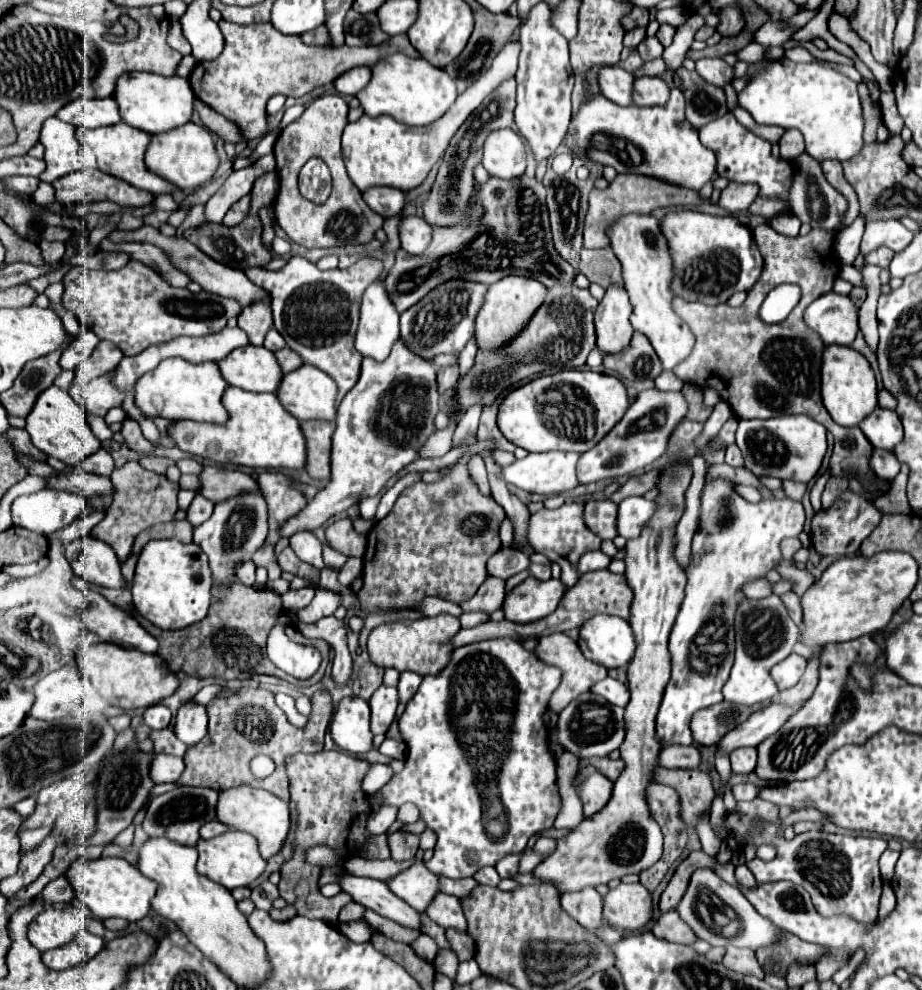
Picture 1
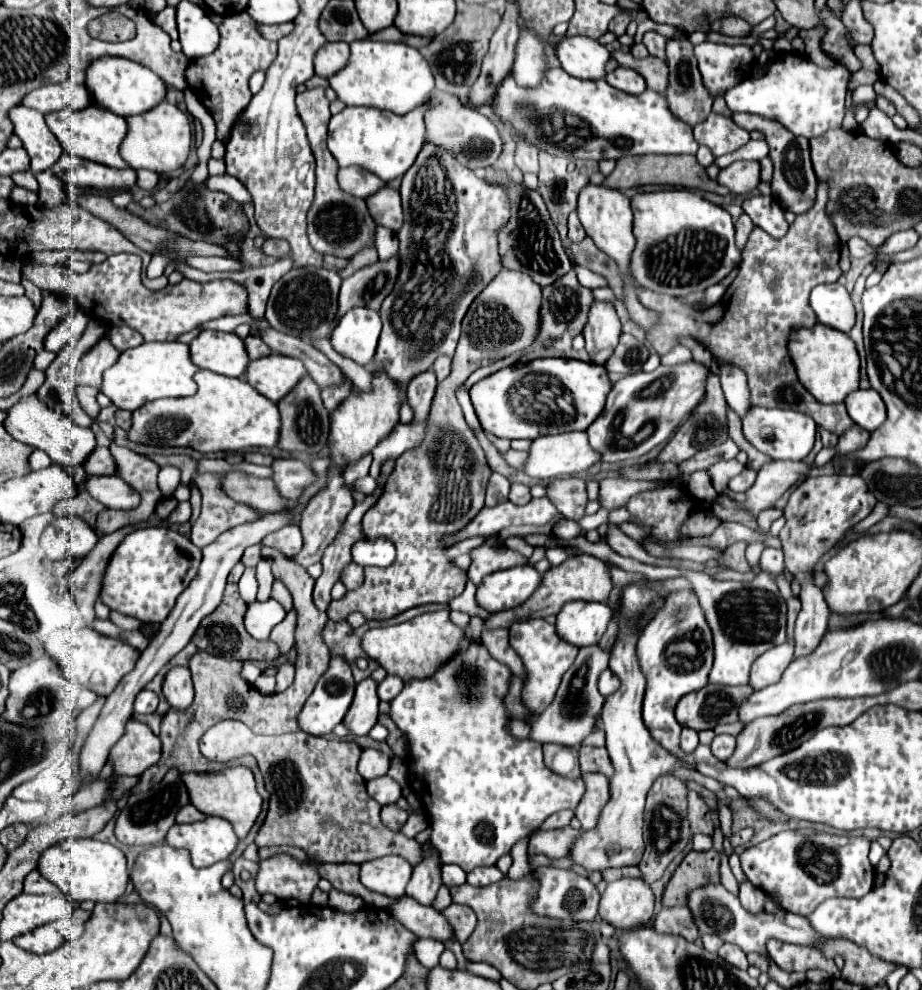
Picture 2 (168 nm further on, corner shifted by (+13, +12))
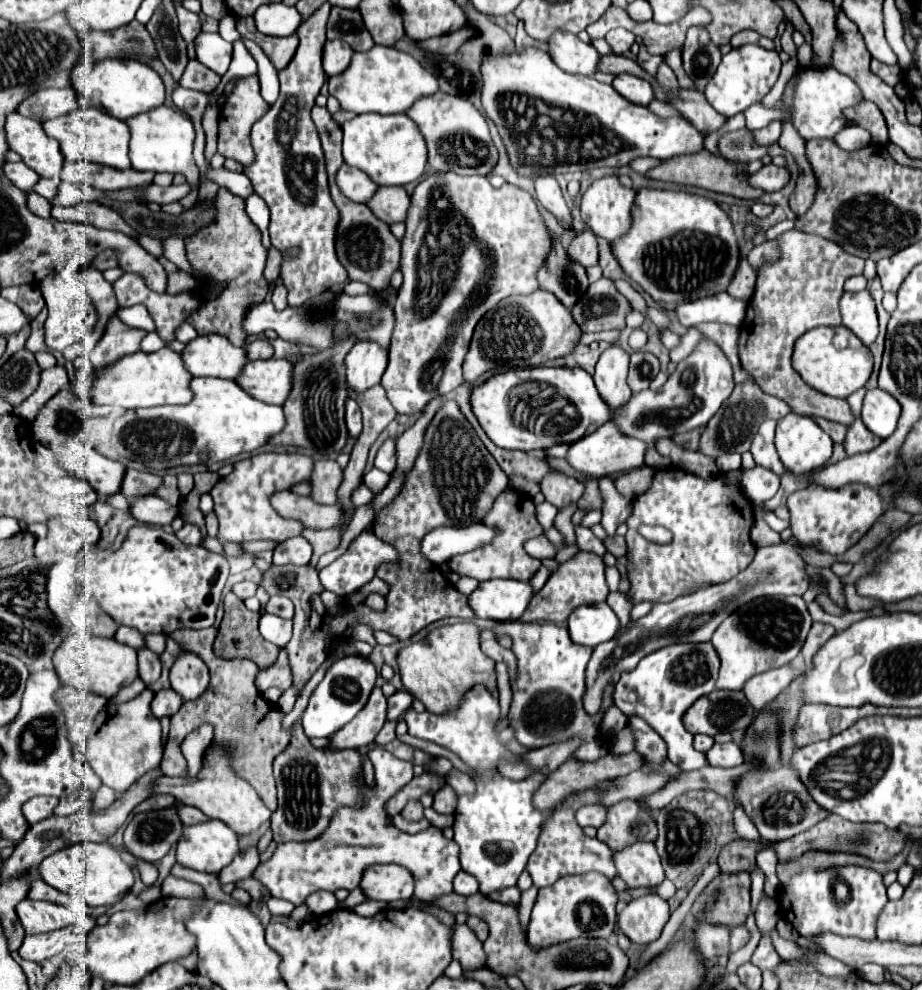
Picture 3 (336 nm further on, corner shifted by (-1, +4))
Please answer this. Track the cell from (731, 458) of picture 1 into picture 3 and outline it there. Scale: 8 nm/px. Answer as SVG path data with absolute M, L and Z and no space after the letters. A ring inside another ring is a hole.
M722 454L720 458L716 458L716 466L720 472L730 472L730 470L738 470L740 468L740 454Z

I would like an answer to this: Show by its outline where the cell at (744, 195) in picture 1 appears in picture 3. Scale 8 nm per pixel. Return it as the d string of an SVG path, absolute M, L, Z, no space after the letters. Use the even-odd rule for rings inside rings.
M774 164L764 166L762 170L758 170L756 174L750 176L750 186L760 188L764 192L776 192L780 188L784 188L790 180L790 172L788 168L780 168Z

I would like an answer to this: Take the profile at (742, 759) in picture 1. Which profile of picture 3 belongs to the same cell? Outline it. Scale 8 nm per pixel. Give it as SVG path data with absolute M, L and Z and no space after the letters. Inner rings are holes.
M734 742L714 744L712 750L706 752L706 758L708 758L710 766L720 766L720 768L734 768L734 766L740 766L744 762L742 750Z

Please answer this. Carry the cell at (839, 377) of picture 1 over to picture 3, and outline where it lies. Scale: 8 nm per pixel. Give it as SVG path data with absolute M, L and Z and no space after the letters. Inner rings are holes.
M842 324L816 326L804 332L794 344L792 364L808 386L836 398L848 398L852 392L860 390L872 374L870 350L856 338L856 334L852 334L852 330L848 330Z

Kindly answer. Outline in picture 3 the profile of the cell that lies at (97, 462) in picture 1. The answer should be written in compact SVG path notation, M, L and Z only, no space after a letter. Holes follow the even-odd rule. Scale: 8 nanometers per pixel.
M128 470L122 482L122 494L130 498L138 498L144 494L154 494L156 486L160 486L162 478L150 472L138 472L138 470Z

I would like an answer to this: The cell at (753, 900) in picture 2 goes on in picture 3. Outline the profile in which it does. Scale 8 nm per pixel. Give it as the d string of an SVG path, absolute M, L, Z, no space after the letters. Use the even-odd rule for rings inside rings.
M762 936L762 938L760 938L760 944L758 944L756 952L752 954L750 962L752 962L756 968L760 968L760 970L772 970L774 966L778 966L780 956L776 954L776 950L774 950L774 946L772 946L772 942L770 942L768 936Z

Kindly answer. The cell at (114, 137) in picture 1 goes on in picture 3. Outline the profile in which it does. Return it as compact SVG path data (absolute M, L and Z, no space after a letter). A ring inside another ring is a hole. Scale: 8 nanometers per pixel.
M98 108L72 110L72 114L64 114L60 118L46 120L42 124L42 128L50 138L58 140L62 156L64 156L66 162L86 160L86 162L112 166L112 168L118 168L118 170L130 168L130 160L128 160L130 132L128 132L128 126L124 122L112 118L110 114L98 110Z

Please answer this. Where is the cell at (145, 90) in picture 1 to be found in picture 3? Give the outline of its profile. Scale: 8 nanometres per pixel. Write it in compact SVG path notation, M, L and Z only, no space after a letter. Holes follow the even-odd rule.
M78 58L70 78L80 108L95 106L120 120L126 120L136 114L148 112L156 106L162 106L166 96L166 90L158 72L152 70L146 62L138 62L130 58L104 58L93 64L82 64Z

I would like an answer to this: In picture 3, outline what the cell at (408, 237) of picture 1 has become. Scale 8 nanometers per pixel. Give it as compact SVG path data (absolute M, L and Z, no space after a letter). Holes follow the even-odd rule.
M380 186L378 192L366 202L366 206L386 224L404 222L410 206L410 196L402 186Z

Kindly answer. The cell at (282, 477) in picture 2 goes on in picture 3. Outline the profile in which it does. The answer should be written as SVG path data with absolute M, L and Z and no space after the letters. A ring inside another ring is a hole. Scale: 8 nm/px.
M318 460L312 474L312 500L318 504L336 504L342 482L342 468L336 460Z

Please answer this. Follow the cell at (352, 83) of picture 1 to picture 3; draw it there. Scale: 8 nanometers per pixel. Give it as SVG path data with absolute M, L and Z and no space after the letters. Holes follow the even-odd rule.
M326 40L324 50L322 50L322 64L324 64L324 72L326 76L334 76L340 74L348 68L350 58L352 58L352 48L344 46L344 42L332 42Z

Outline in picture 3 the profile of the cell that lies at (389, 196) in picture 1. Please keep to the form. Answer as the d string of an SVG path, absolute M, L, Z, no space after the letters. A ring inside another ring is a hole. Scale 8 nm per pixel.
M342 164L340 170L336 172L336 184L338 184L340 192L354 202L366 202L378 188L370 180L368 174L364 174L362 170L356 170L348 164Z

